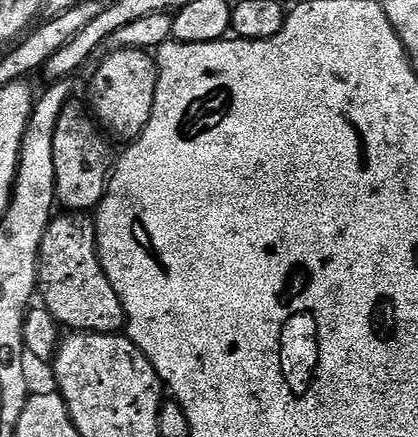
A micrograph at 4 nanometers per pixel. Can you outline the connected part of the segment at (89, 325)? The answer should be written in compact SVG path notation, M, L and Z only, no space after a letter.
M84 213L60 214L53 218L42 239L38 295L43 306L60 324L72 327L68 329L76 333L115 335L123 332L126 320L122 301L100 264L95 222Z

